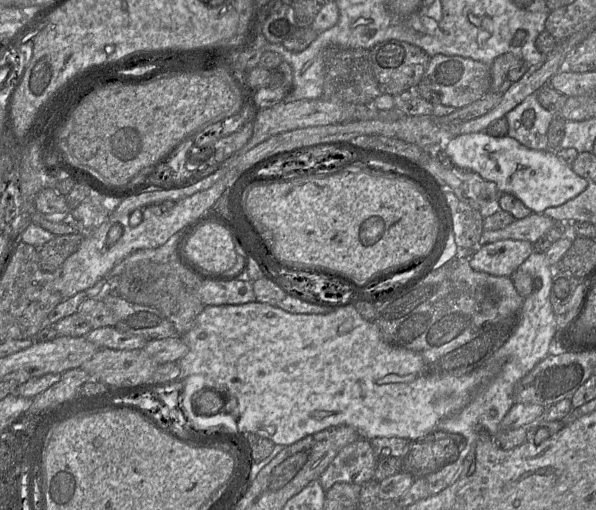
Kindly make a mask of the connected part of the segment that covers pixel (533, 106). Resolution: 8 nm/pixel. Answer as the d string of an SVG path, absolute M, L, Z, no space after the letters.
M537 92L527 96L519 105L509 111L505 118L508 123L507 136L529 149L550 150L548 149L547 130L554 114L541 106L537 98Z

